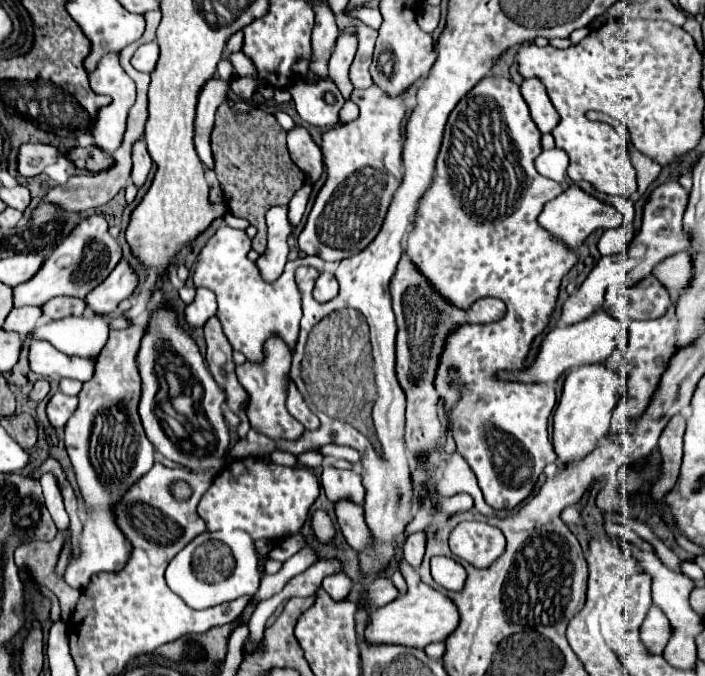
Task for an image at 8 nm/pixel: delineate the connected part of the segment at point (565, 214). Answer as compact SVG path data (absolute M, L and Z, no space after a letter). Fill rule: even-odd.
M571 183L569 187L563 189L559 197L549 201L539 217L539 223L553 235L561 237L565 245L571 245L575 249L583 239L587 239L595 229L607 229L607 227L617 227L617 209L601 199L597 199L591 193L585 193L581 187Z

